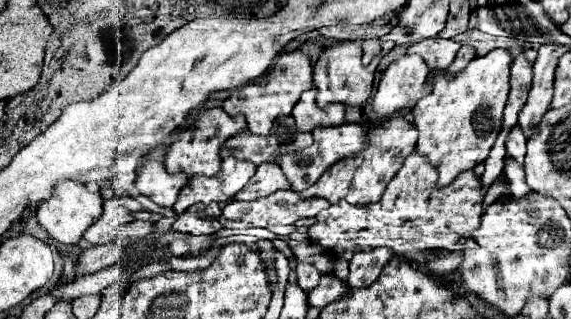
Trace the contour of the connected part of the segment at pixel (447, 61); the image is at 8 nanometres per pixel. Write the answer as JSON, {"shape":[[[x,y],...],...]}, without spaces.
{"shape":[[[429,37],[429,39],[413,43],[407,49],[407,53],[421,55],[427,61],[431,71],[441,71],[441,69],[447,69],[453,63],[459,49],[461,49],[461,45],[457,41],[453,41],[453,39]]]}

